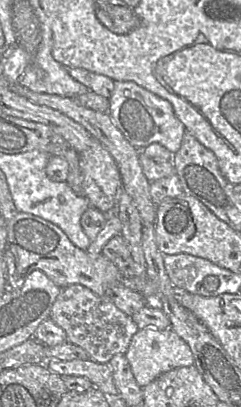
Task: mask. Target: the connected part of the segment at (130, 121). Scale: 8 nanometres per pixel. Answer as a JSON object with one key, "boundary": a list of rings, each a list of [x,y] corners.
{"boundary":[[[117,81],[110,99],[108,113],[126,140],[139,151],[151,143],[159,143],[175,154],[186,133],[171,103],[133,81]]]}

